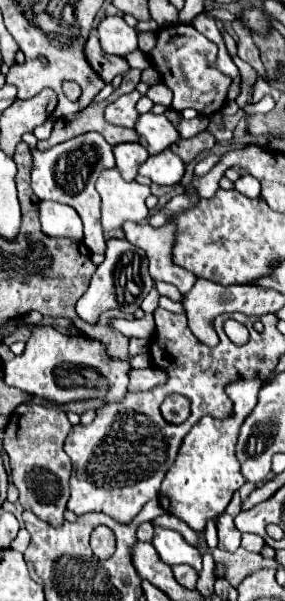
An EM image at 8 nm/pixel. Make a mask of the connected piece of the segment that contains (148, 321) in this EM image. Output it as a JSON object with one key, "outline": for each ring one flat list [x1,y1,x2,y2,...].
{"outline":[[145,314,140,319,125,320,112,319,110,326,129,337,150,338,155,329,154,317,152,314]]}

